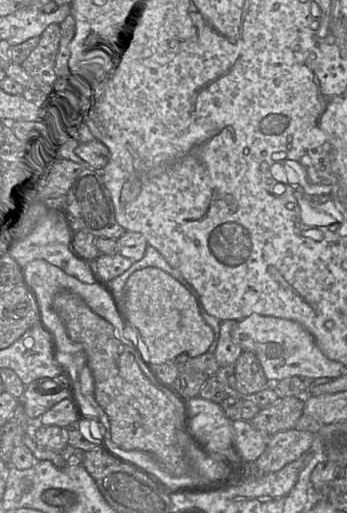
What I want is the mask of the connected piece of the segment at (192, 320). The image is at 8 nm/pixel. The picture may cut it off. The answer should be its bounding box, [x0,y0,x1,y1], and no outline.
[121,267,214,365]

